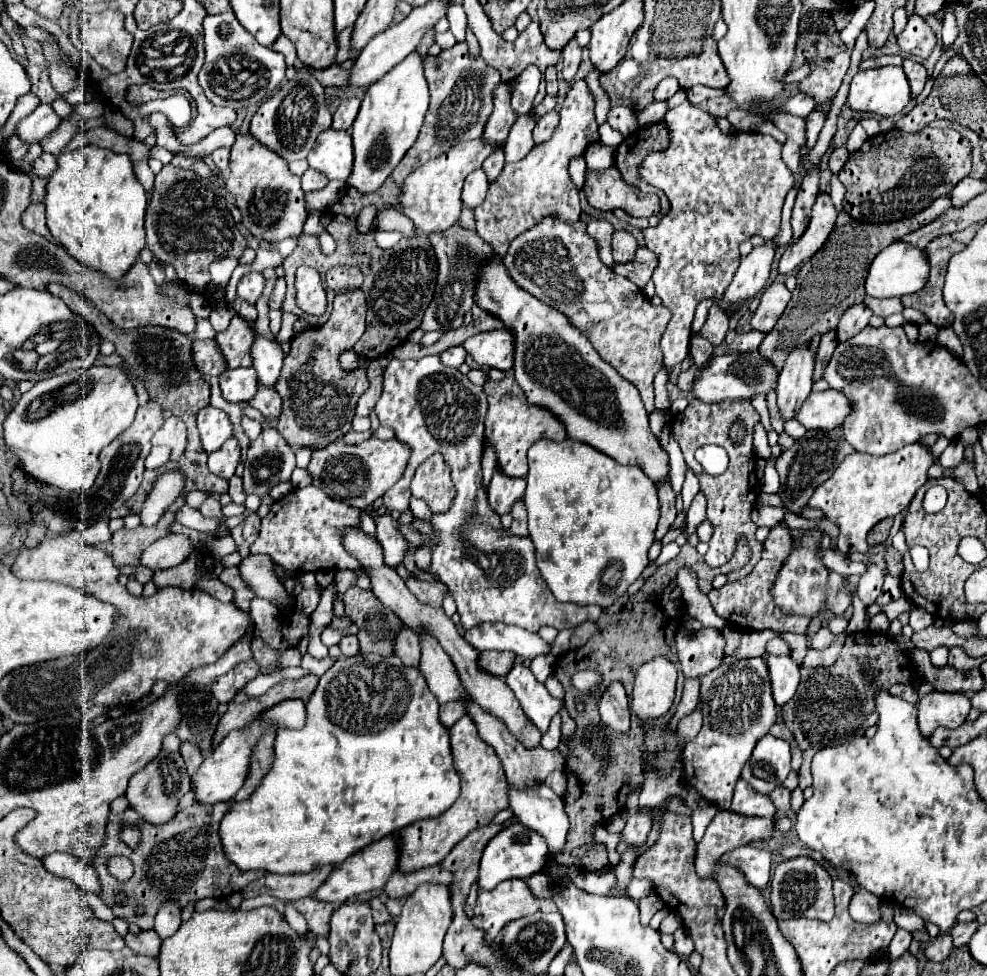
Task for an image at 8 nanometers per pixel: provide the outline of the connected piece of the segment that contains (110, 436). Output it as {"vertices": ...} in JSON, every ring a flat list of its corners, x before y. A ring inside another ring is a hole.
{"vertices":[[91,366,87,370,81,368,41,380,29,392,25,392,3,424,5,442,15,452,17,462,21,462,21,468,29,476,59,486,63,490,89,490,101,468,99,452,133,424,135,412,137,412,135,386,121,368,115,366]]}

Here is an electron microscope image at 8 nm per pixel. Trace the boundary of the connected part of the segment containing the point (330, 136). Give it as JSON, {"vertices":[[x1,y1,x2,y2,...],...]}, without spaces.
{"vertices":[[333,128,321,132,307,160,311,168,323,172,329,180,347,182,349,170,353,170,351,136,345,130]]}

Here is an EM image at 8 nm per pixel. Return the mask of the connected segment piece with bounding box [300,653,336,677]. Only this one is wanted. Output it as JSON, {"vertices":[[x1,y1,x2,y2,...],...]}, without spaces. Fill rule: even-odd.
{"vertices":[[305,653,300,666,311,674,321,677,335,662,336,660,329,655,324,659,318,660]]}

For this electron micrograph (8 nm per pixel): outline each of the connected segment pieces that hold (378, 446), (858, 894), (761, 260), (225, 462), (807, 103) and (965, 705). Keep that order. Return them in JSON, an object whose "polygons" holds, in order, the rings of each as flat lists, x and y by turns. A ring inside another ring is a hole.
{"polygons":[[[371,436,355,446,333,442,325,450,313,450,313,462,307,468,313,474,313,486,321,488,329,498,349,502,349,506,363,510,369,508,373,500,381,498,401,478,409,462,409,454,409,446,397,438,383,442]],[[849,874,849,884,855,888,851,904,849,904,849,914,853,920,857,922,877,922,879,920,879,898,875,894,869,894,865,888,861,888,861,884,857,882,857,878,853,878]],[[771,238,765,240,765,244,761,246,753,246,753,250,745,258,741,258,741,266,729,284,721,306,727,306,729,302,737,302,737,300,747,300,755,296,759,290,763,290,769,278,775,250,777,244]],[[231,436,219,450,209,454,209,470,221,478,231,478,235,474,239,460,241,460,241,446,237,438]],[[795,94,791,98,787,98,785,102,781,102,781,110,789,112,789,114,795,114,795,116,801,116,801,118,807,118,813,110,815,110,815,104,813,98,809,98,809,94]],[[931,690,921,696,919,704,919,730,929,736,935,728,957,728,965,722,971,702,967,694,953,694]]]}

